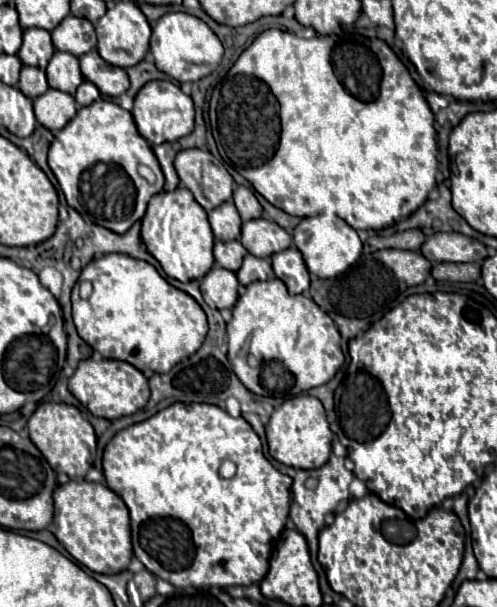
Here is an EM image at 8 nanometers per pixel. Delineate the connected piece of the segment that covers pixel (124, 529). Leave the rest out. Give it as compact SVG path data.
M72 479L64 485L58 485L52 498L56 511L48 529L80 565L88 567L90 571L108 575L128 567L132 559L130 515L120 495L104 487L104 483Z

